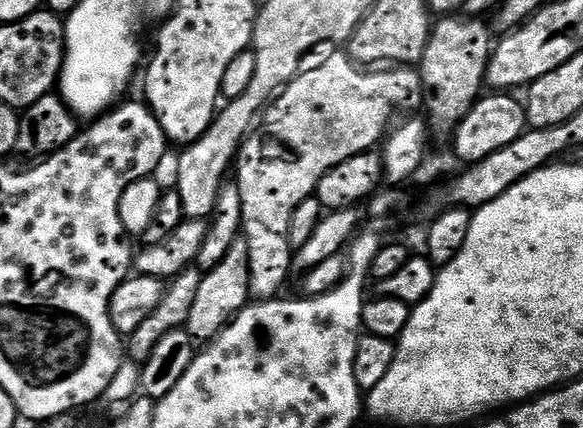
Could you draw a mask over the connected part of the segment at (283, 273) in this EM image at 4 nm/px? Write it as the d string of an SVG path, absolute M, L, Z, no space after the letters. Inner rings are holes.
M342 53L328 56L319 67L309 67L295 75L282 88L272 105L265 108L260 119L263 127L258 125L251 130L236 160L236 185L240 189L242 206L242 235L248 245L250 293L258 301L275 298L281 292L278 290L292 276L295 248L288 241L288 225L292 225L292 213L296 213L296 205L317 192L320 177L324 177L328 169L356 153L375 150L388 134L394 107L402 107L405 103L410 107L417 103L419 106L424 99L421 70L410 65L367 69L355 63L349 54Z

